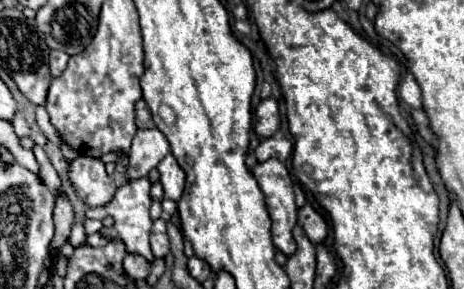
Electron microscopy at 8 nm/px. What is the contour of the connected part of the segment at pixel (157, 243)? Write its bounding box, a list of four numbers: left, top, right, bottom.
[151,219,169,259]

